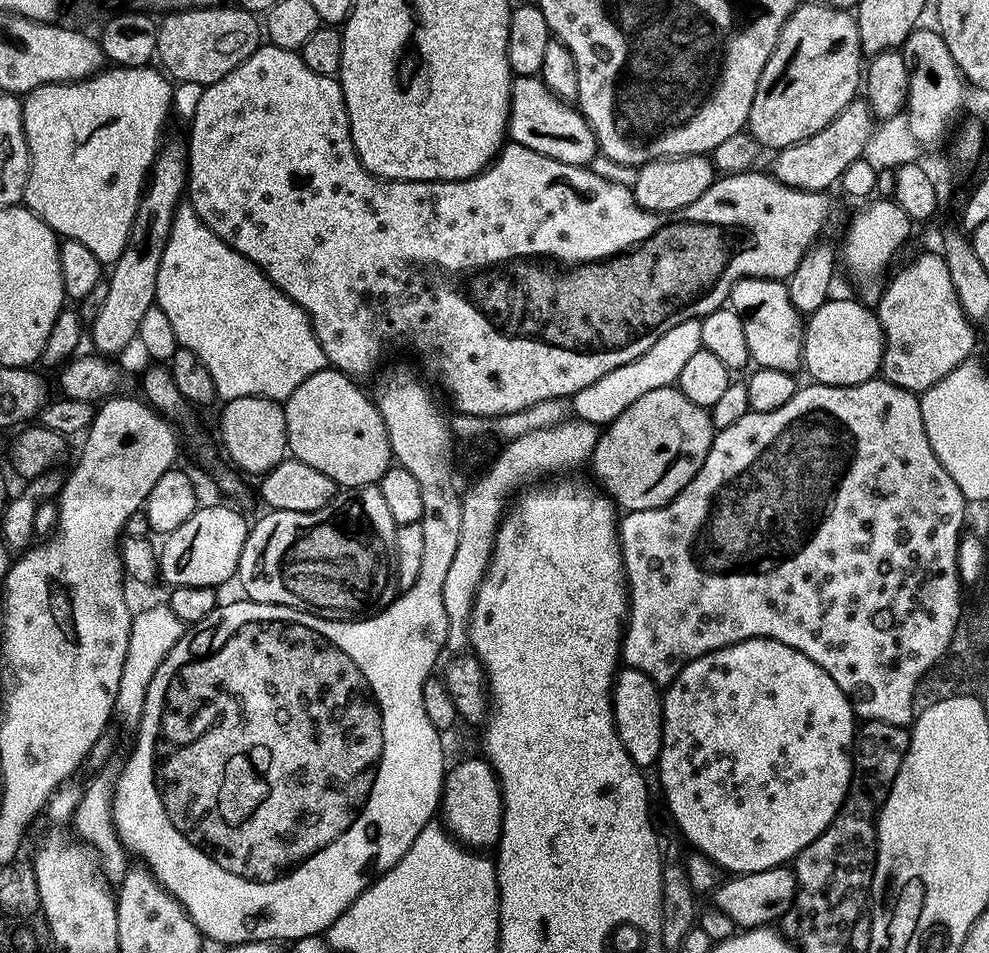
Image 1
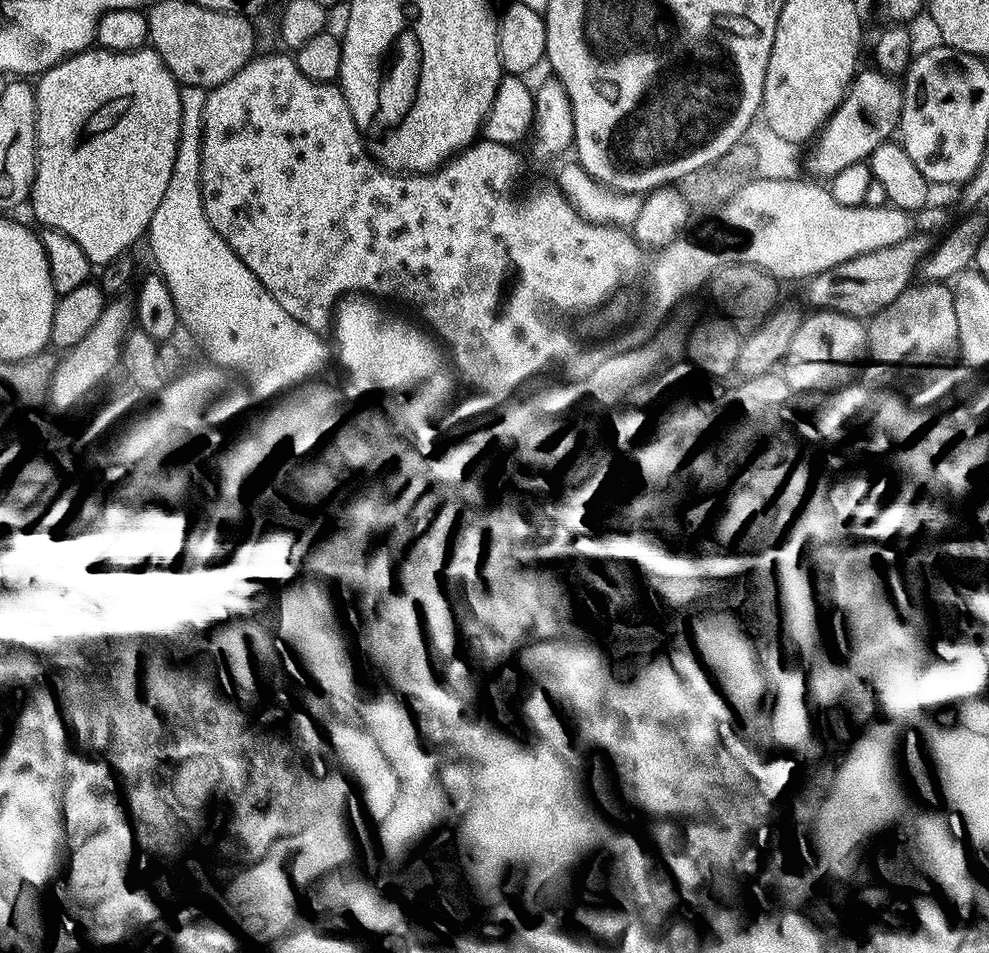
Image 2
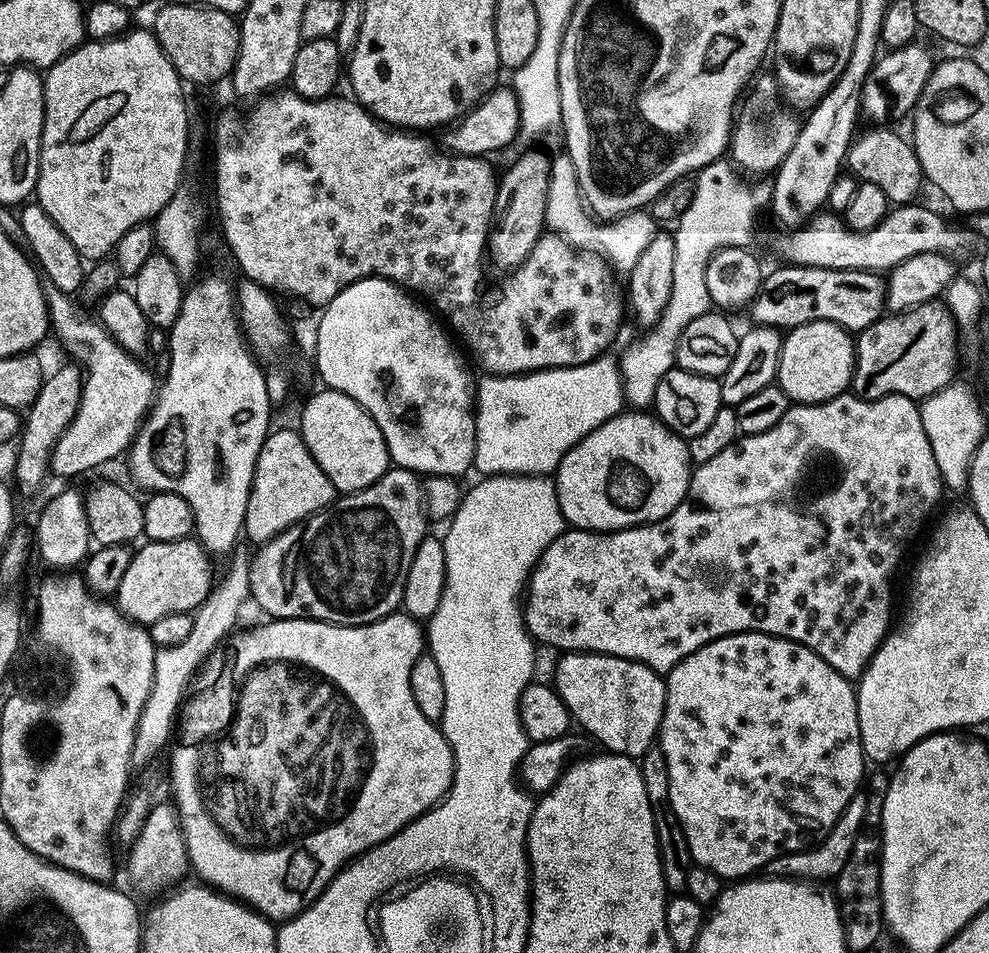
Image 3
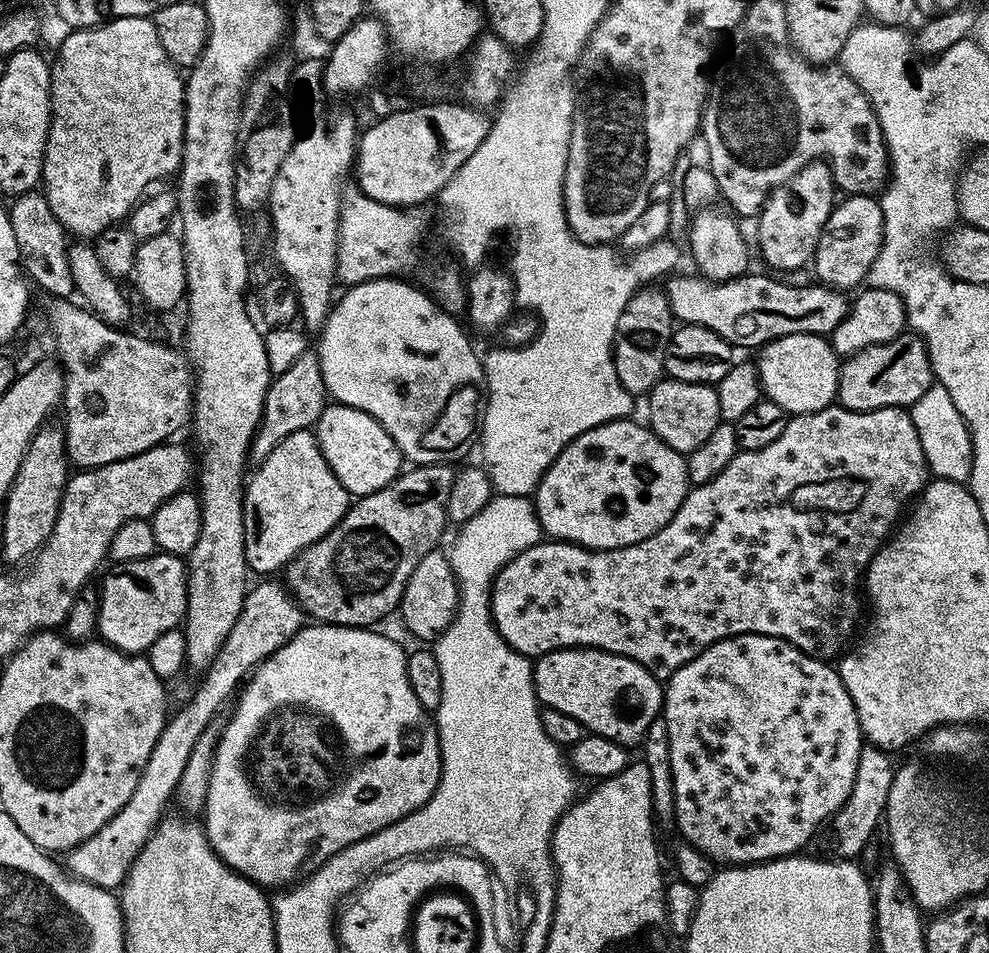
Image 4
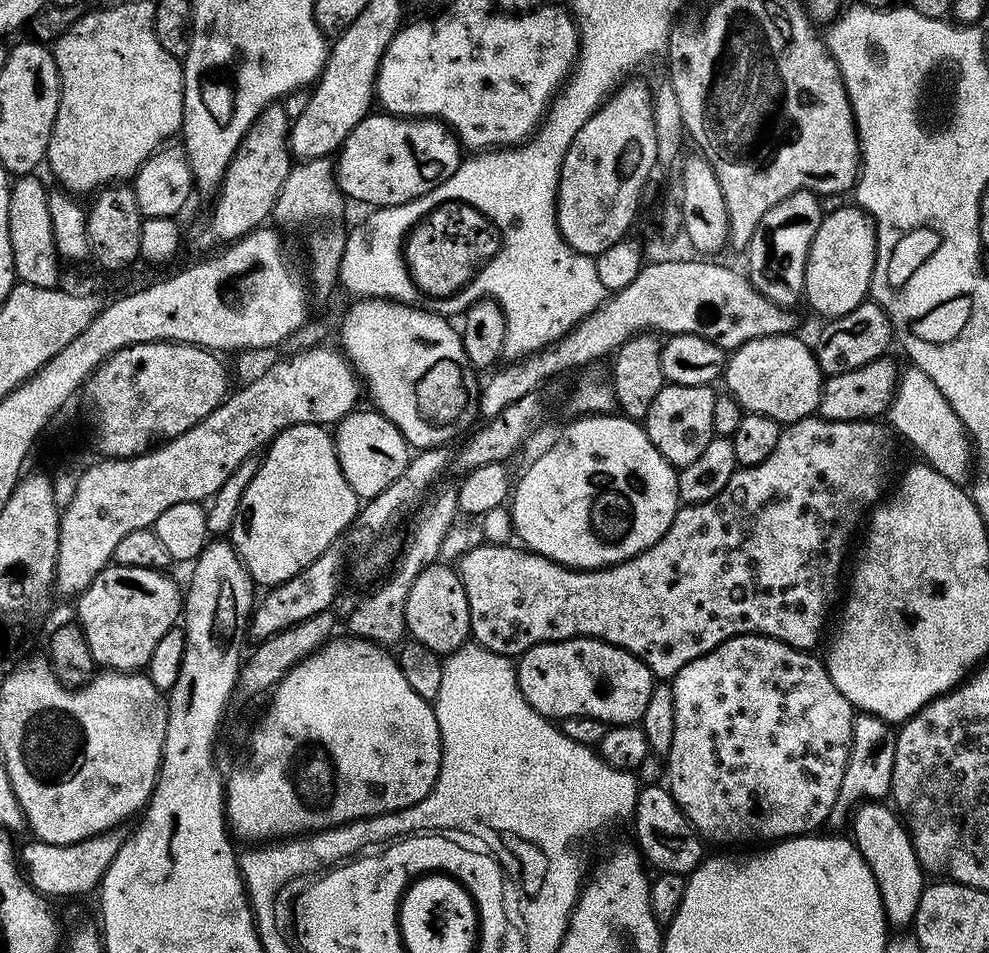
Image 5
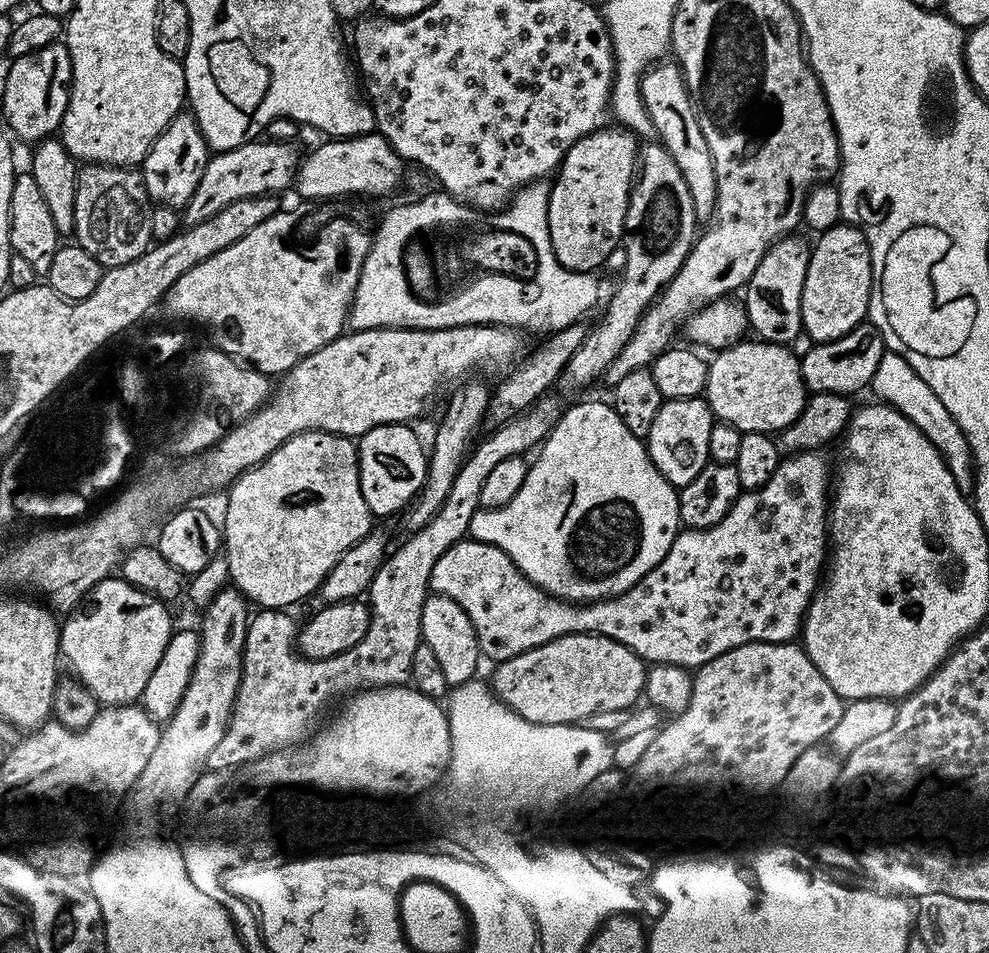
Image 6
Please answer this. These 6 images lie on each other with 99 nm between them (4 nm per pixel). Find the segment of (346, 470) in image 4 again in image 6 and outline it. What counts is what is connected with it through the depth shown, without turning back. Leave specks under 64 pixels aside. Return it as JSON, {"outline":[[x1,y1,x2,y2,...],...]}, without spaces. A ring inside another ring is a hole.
{"outline":[[379,424,374,426,358,440,358,459,360,462,360,489,362,498,366,498,366,506,371,510,373,517,390,516,394,512,407,509,417,493,428,479,429,453,420,445,416,437,415,427,408,424]]}

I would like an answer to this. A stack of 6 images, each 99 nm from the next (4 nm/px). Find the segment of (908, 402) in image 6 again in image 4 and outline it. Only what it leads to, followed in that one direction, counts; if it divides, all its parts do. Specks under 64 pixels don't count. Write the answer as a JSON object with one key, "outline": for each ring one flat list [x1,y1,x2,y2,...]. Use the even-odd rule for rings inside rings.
{"outline":[[939,382,933,383,926,394,922,394,922,398,911,405,910,411,929,473,937,480,953,480,964,484,972,472,972,436,950,394,946,394]]}

